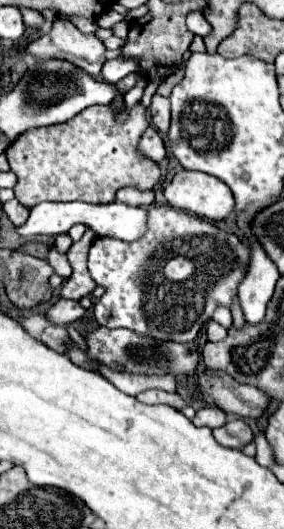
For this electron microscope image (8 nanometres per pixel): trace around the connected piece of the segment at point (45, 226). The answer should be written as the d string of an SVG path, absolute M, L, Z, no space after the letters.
M42 202L30 210L30 218L16 228L23 237L36 237L38 234L55 237L67 233L76 224L84 224L98 236L110 236L124 242L134 242L146 232L146 208L136 208L120 202L112 204L89 204L86 202Z

